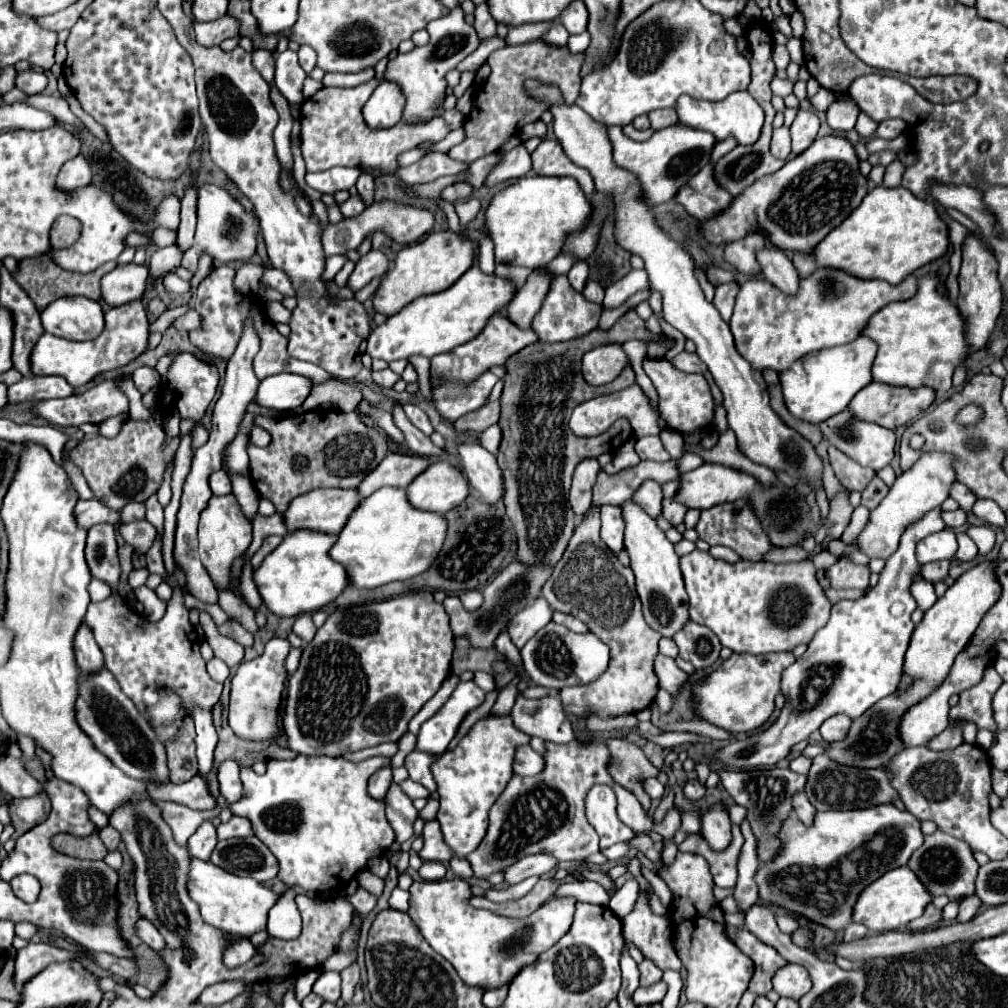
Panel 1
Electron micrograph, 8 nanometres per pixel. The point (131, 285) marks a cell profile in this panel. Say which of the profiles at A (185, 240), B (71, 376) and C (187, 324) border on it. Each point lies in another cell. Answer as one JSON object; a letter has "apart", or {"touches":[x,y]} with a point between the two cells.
{"A":"apart","B":{"touches":[126,302]},"C":"apart"}

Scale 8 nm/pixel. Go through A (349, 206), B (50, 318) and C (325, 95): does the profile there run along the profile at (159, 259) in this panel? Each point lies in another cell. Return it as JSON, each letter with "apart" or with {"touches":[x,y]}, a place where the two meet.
{"A":"apart","B":"apart","C":"apart"}

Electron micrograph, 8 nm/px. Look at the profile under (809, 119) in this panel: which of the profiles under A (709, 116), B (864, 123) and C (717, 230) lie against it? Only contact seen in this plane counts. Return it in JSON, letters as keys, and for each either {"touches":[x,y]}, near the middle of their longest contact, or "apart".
{"A":"apart","B":"apart","C":{"touches":[807,147]}}

